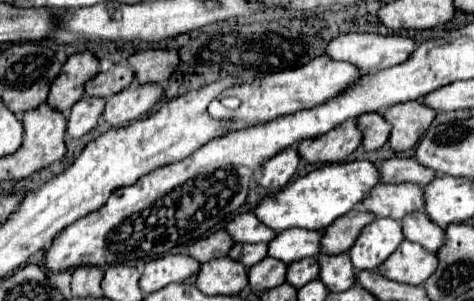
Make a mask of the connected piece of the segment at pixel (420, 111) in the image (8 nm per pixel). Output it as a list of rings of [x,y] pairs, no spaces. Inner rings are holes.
[[[414,100],[414,102],[402,102],[398,106],[392,106],[388,110],[384,110],[384,120],[392,124],[392,134],[388,138],[388,144],[396,150],[396,152],[404,152],[410,150],[420,136],[428,130],[430,122],[434,120],[436,112],[428,106],[424,106],[422,102]]]

